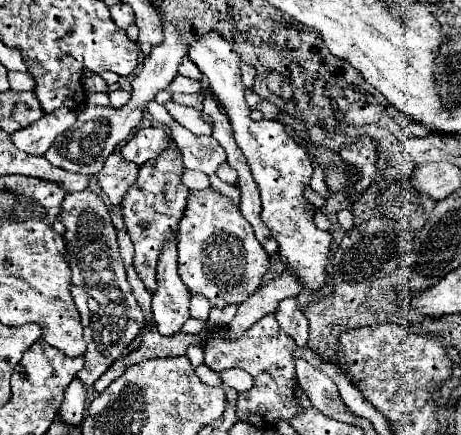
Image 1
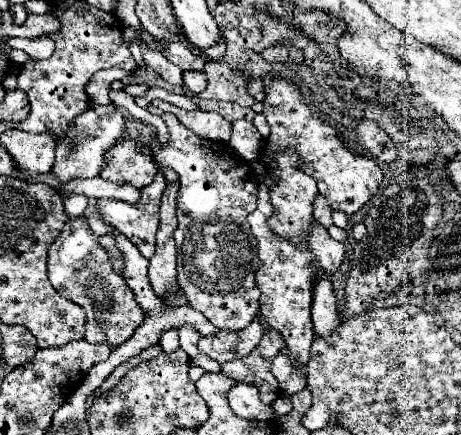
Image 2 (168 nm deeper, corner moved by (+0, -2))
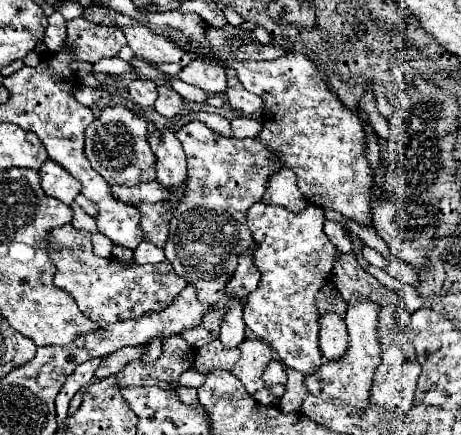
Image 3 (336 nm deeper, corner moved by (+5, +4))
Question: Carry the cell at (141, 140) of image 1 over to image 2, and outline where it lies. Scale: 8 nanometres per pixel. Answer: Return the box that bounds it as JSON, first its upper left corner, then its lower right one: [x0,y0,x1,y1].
[147,106,261,330]

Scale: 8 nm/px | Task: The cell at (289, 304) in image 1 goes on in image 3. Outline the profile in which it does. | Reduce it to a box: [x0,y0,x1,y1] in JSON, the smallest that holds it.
[242,202,340,376]

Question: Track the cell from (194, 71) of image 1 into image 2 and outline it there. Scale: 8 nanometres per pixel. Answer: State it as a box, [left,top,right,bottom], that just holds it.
[165,40,205,70]

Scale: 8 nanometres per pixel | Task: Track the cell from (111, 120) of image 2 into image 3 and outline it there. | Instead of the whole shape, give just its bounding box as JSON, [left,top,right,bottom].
[38,162,80,204]

